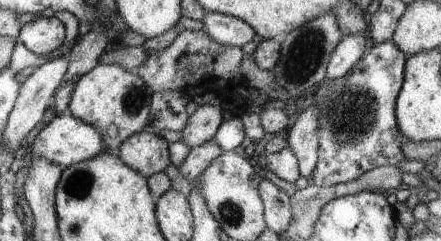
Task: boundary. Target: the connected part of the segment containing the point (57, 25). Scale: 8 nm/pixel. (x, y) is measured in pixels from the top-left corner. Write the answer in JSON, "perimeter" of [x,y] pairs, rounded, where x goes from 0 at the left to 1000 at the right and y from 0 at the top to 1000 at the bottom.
{"perimeter":[[[91,66],[75,87],[59,79],[36,166],[48,170],[79,228],[109,228],[143,191],[147,104],[125,66]]]}

